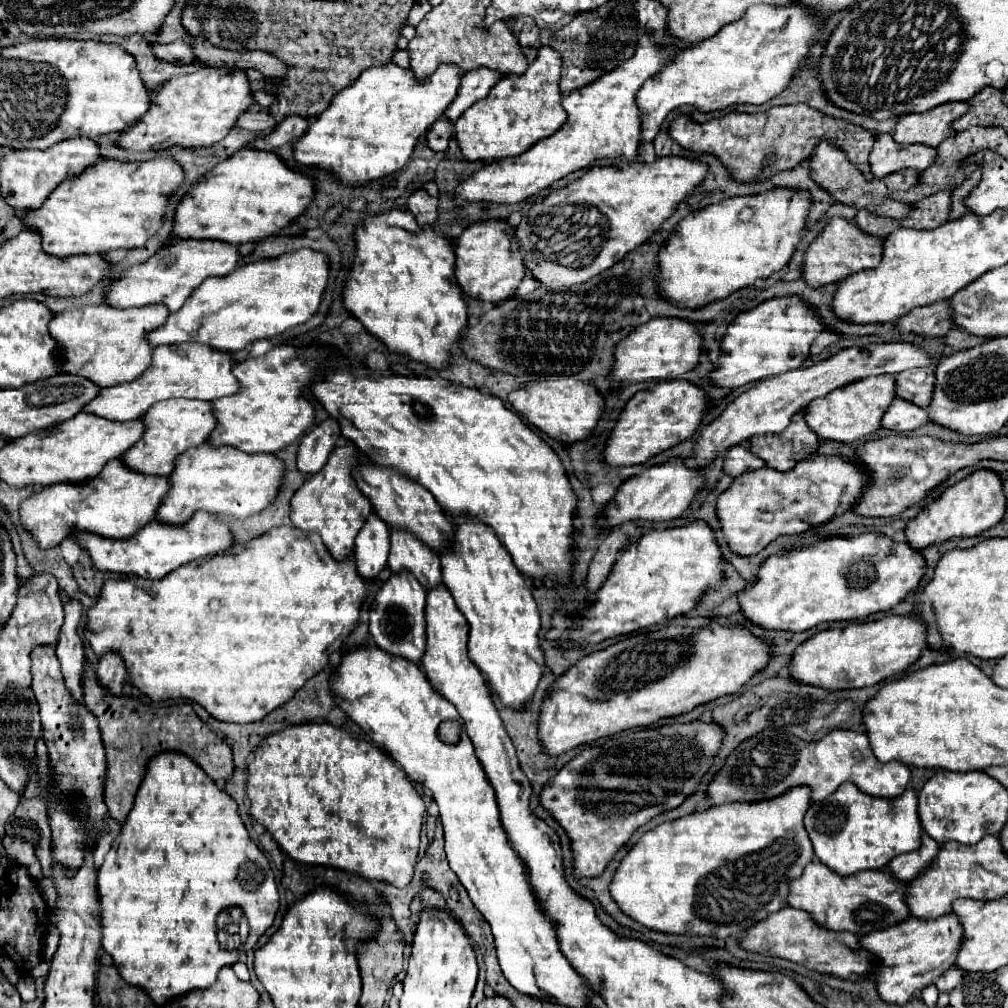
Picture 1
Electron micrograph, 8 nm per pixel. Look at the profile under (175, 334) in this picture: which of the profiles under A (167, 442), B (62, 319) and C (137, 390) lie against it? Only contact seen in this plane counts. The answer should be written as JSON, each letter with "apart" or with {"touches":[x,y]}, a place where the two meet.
{"A":"apart","B":{"touches":[154,329]},"C":{"touches":[198,342]}}

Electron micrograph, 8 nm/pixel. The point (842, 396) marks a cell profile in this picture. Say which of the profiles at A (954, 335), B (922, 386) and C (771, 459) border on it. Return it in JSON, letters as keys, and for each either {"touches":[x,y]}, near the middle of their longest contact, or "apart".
{"A":"apart","B":{"touches":[895,386]},"C":{"touches":[809,426]}}

